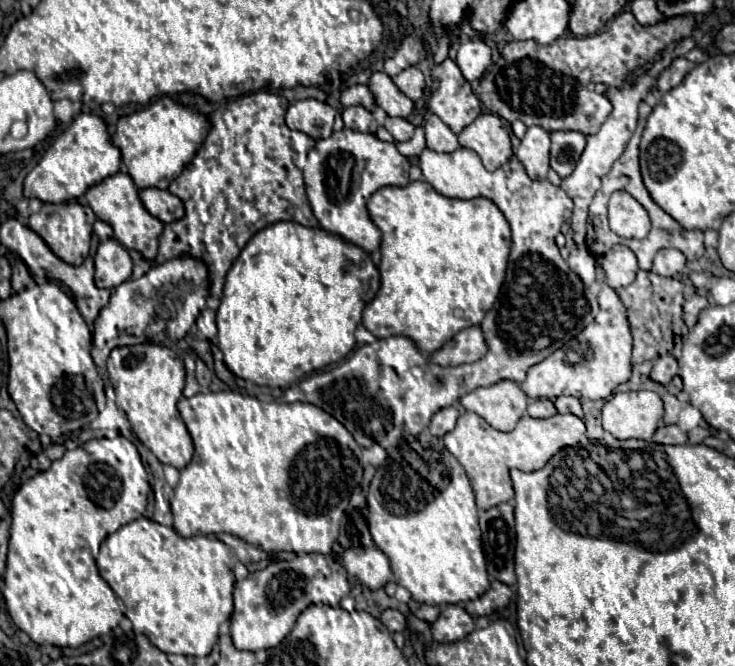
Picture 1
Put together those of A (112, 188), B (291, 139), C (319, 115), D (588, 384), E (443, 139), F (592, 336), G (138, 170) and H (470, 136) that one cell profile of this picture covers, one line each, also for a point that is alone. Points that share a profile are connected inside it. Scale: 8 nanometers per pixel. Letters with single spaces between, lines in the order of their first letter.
A
B
C
D F
E
G
H

